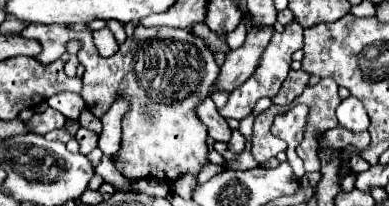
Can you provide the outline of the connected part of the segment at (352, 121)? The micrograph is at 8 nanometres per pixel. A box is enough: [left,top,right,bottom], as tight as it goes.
[337,96,369,132]

